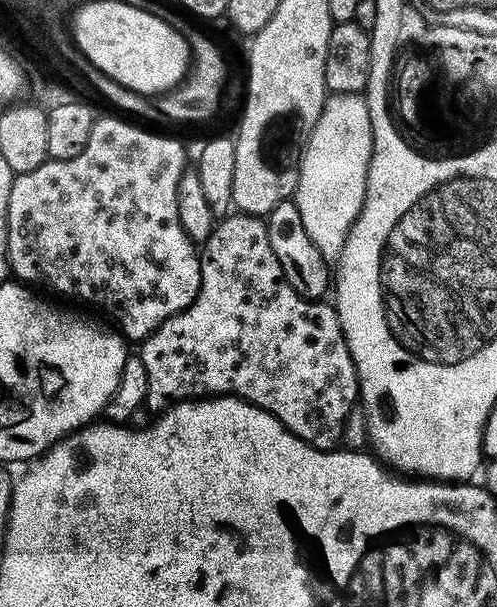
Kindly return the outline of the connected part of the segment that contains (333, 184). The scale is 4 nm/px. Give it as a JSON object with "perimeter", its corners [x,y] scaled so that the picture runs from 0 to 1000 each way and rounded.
{"perimeter":[[[664,155],[628,211],[600,273],[600,308],[588,331],[604,343],[604,362],[628,389],[650,427],[678,427],[692,395],[732,336],[736,285],[753,245],[748,198],[728,155]]]}

